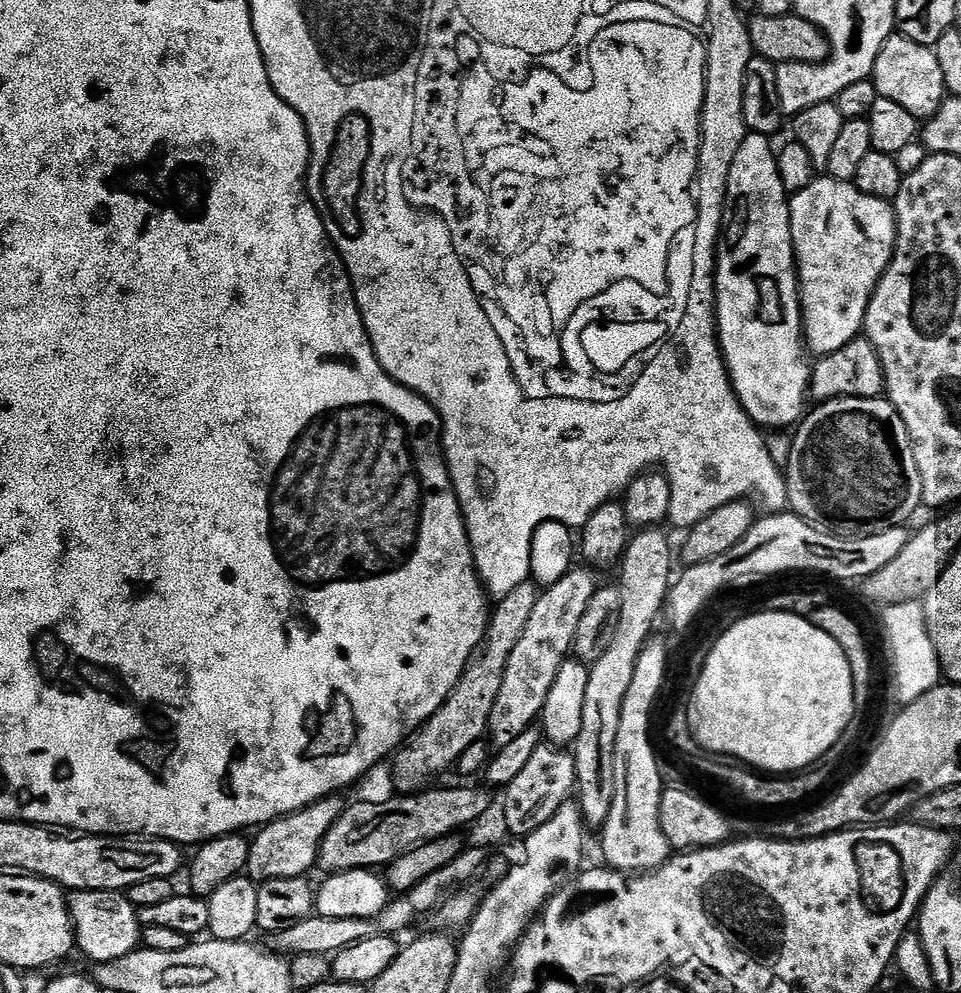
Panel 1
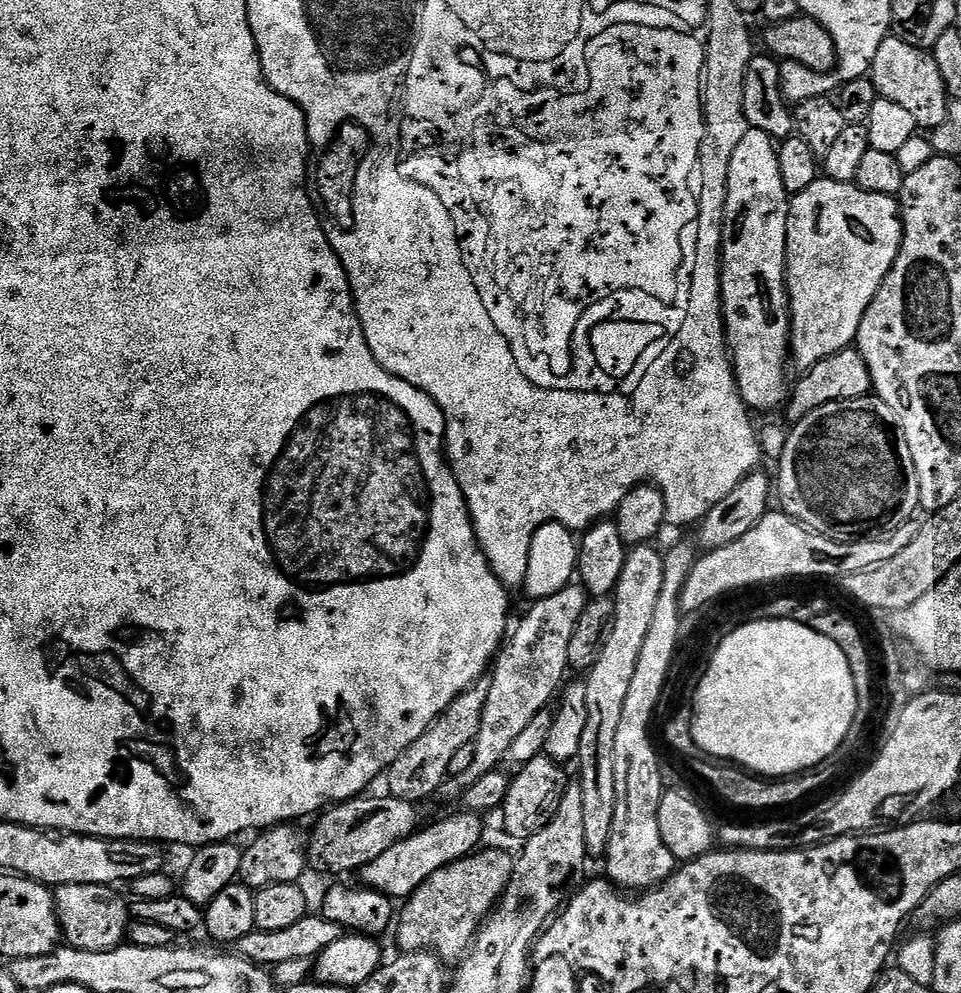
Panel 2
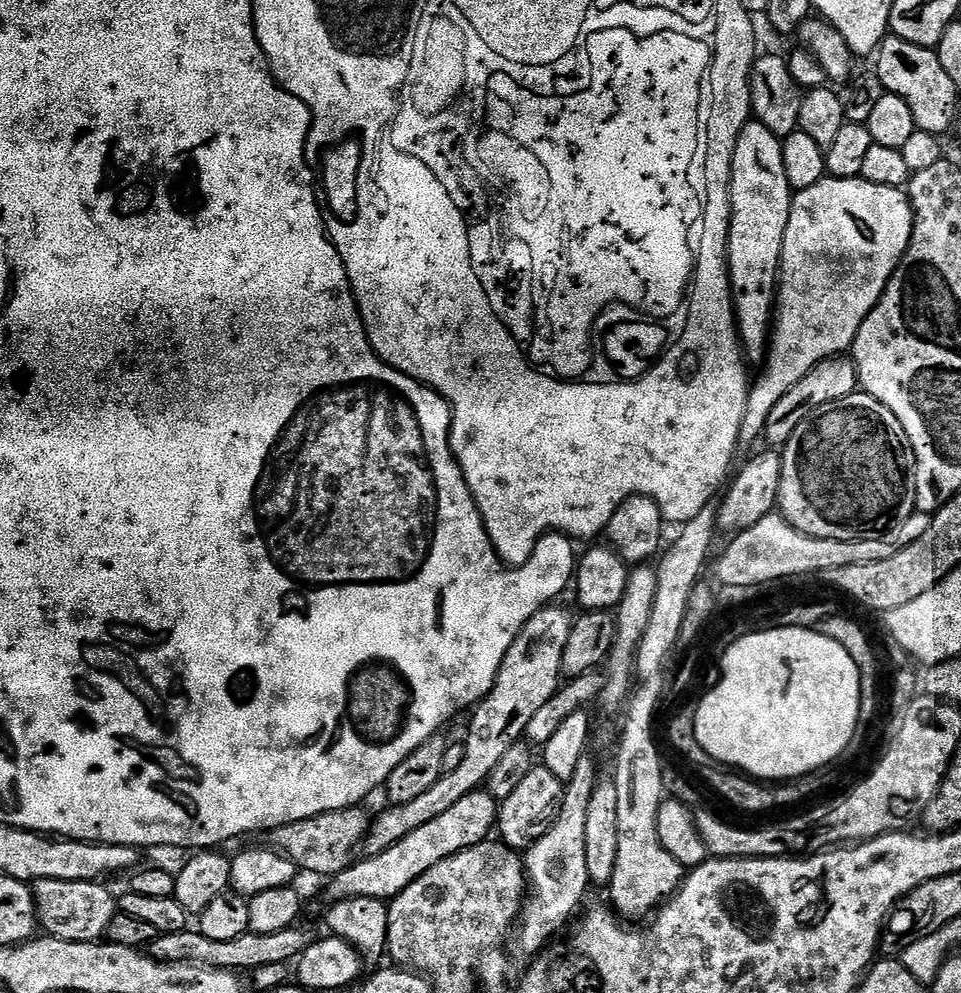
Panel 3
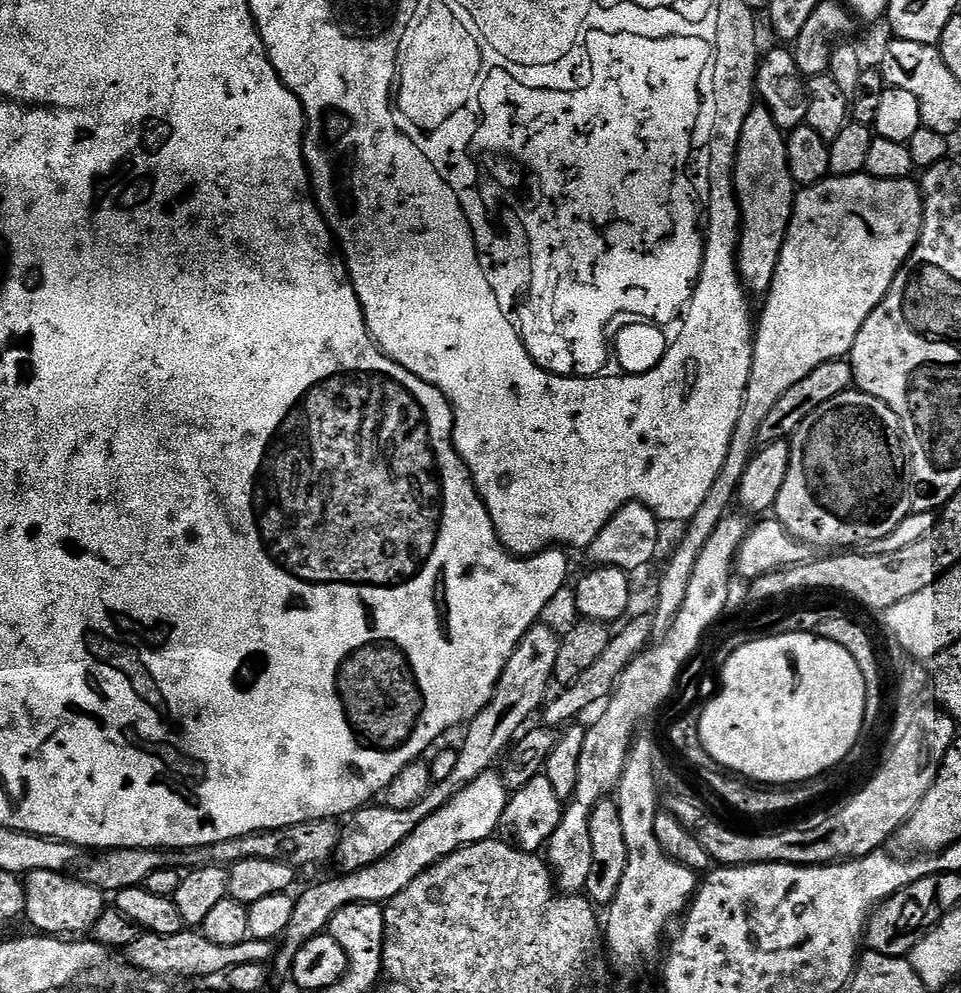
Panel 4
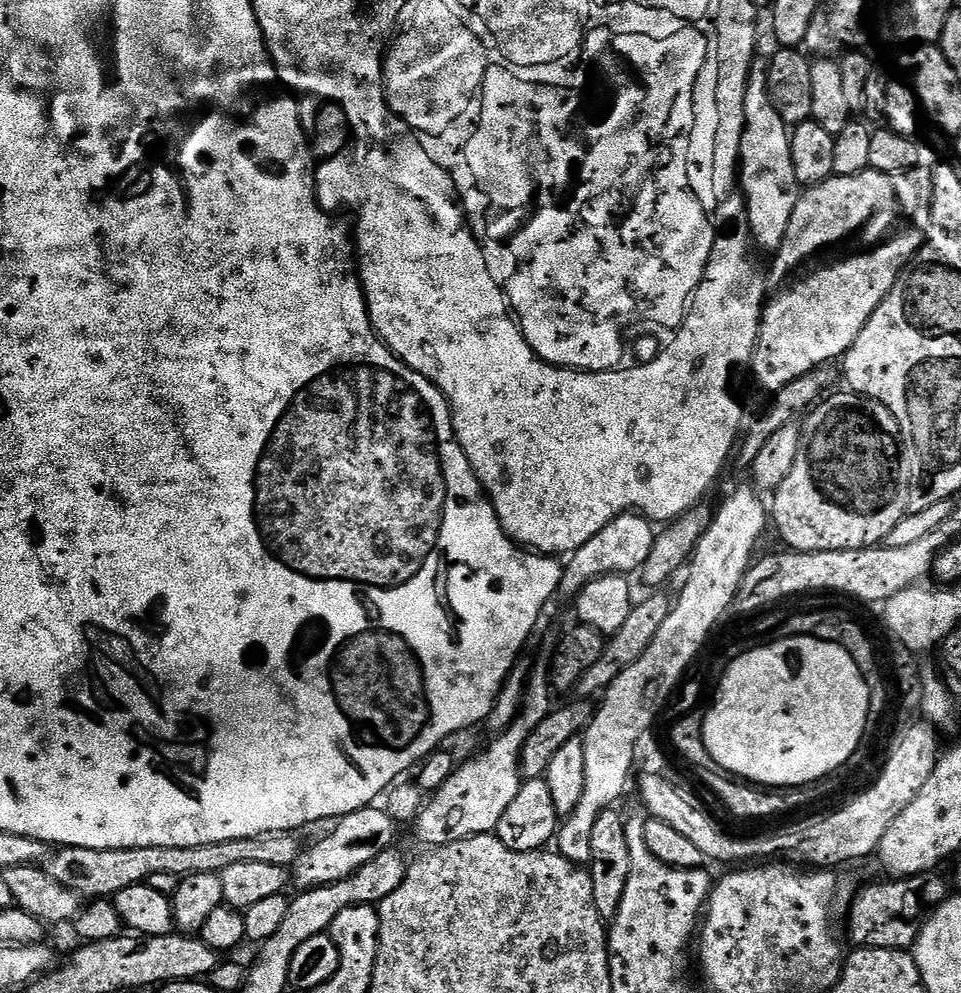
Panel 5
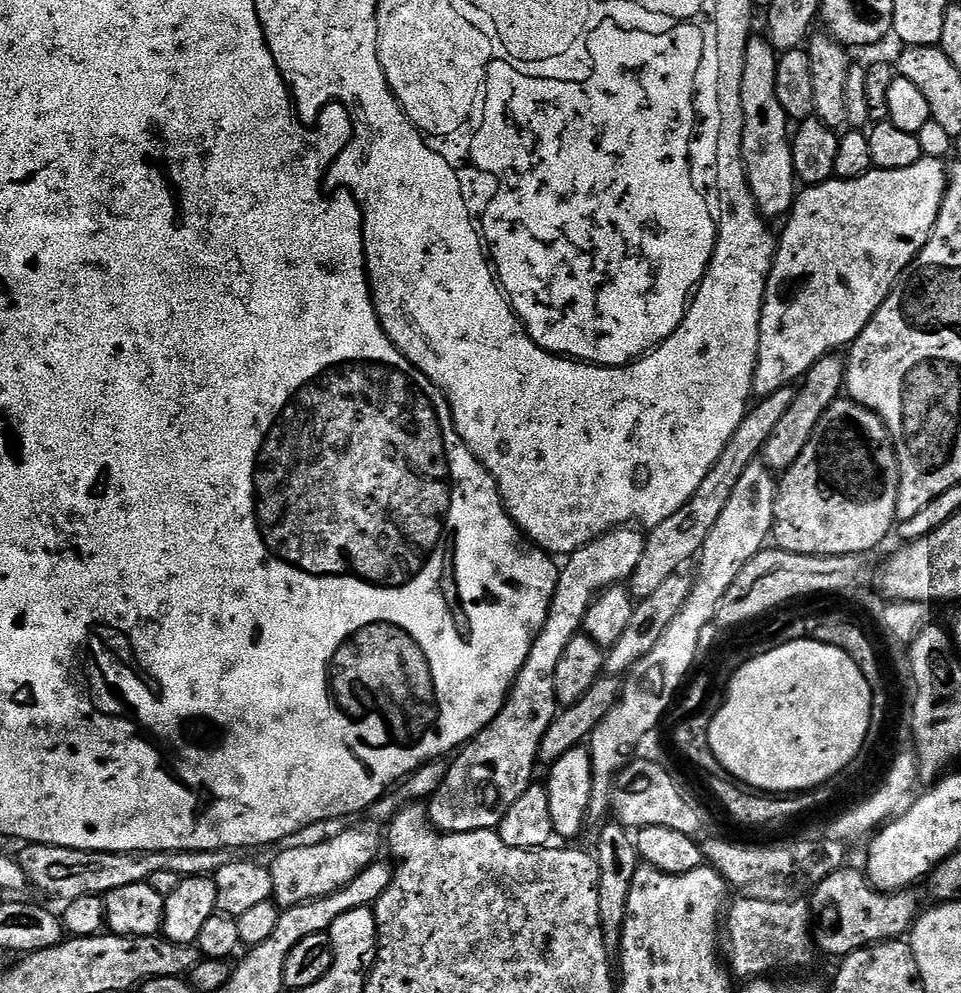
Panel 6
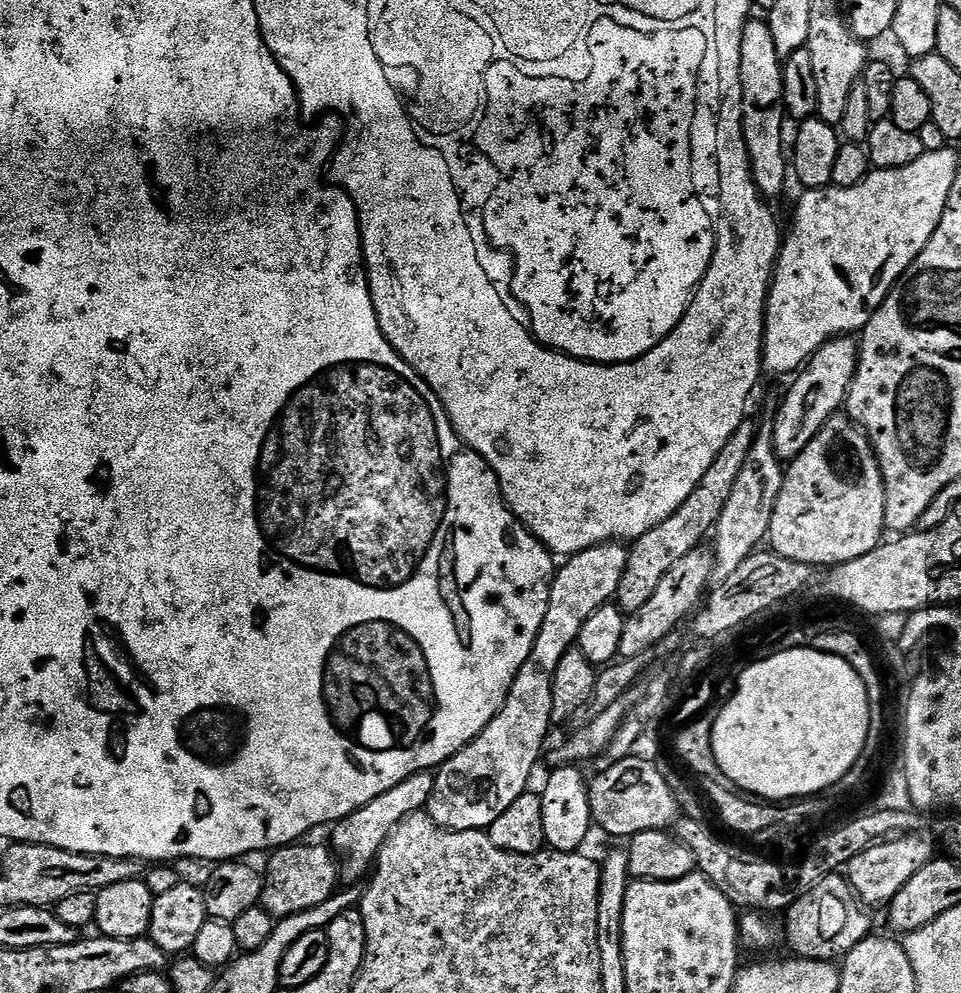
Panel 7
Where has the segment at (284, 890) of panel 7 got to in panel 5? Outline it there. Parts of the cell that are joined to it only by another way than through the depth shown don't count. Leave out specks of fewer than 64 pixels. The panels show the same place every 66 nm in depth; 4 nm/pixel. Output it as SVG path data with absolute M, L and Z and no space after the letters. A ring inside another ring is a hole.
M369 806L351 812L348 816L339 817L334 824L336 829L329 836L322 837L317 844L312 844L309 848L307 845L298 859L290 865L291 883L297 884L297 889L307 890L345 880L350 874L366 866L366 862L393 847L397 843L395 840L398 824L392 819L391 811L381 808Z

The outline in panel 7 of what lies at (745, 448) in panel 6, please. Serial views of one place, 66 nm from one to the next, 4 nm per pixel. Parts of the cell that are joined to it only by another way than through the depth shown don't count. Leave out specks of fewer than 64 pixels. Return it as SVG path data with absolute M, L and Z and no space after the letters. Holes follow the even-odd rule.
M752 418L744 419L738 430L730 434L730 439L727 440L726 446L722 446L718 458L714 458L710 470L702 474L702 482L698 482L690 498L686 498L686 502L682 502L682 506L678 506L678 510L674 510L674 514L670 514L666 522L654 526L654 530L646 530L646 534L631 541L626 574L622 574L622 582L618 582L618 590L614 597L615 603L620 605L625 614L642 610L648 599L654 598L654 590L658 590L658 582L666 578L670 566L686 558L690 550L699 548L705 543L704 535L707 532L709 535L715 529L726 501L734 491L734 482L738 482L738 474L742 474L742 466L746 466L746 454L750 454L750 446L754 446L757 431L757 421L752 421Z

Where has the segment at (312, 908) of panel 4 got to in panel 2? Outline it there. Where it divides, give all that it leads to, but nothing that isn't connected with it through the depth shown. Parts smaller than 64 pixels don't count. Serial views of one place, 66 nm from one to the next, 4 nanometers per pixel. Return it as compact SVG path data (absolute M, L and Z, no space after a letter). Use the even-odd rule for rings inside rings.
M460 810L457 816L448 816L437 824L421 827L412 836L400 840L386 854L378 854L374 862L361 868L358 876L363 887L373 888L384 896L407 898L413 896L438 870L447 864L458 862L463 856L471 856L481 847L480 839L484 836L484 824L475 812Z

